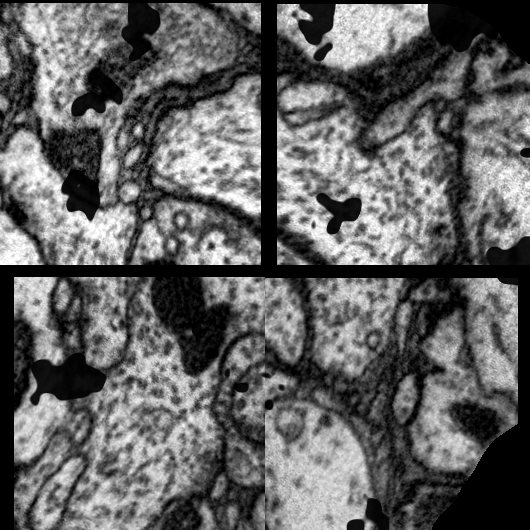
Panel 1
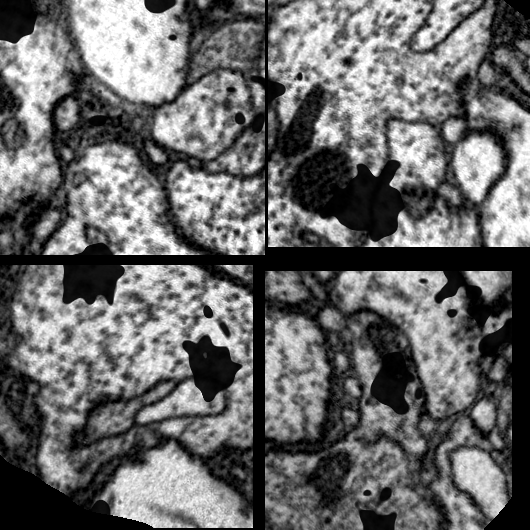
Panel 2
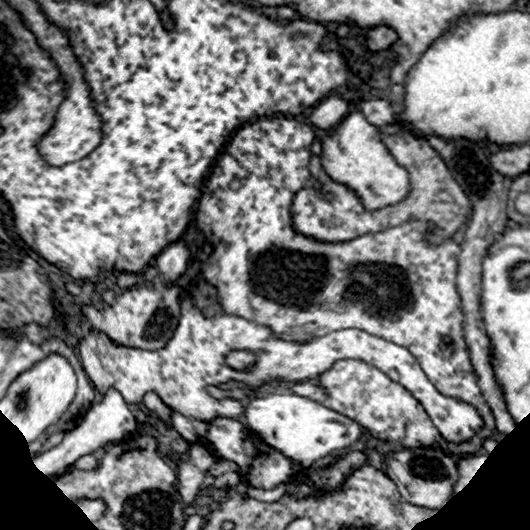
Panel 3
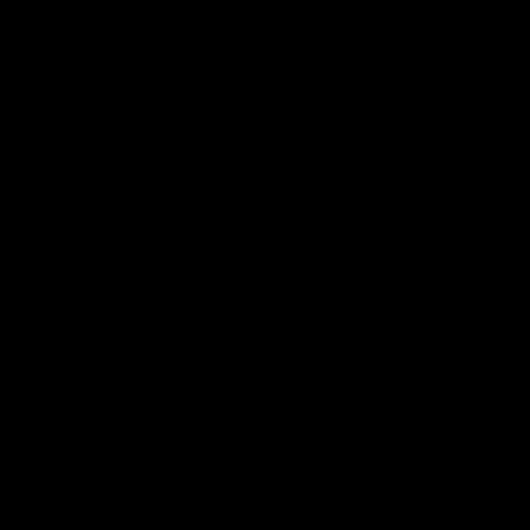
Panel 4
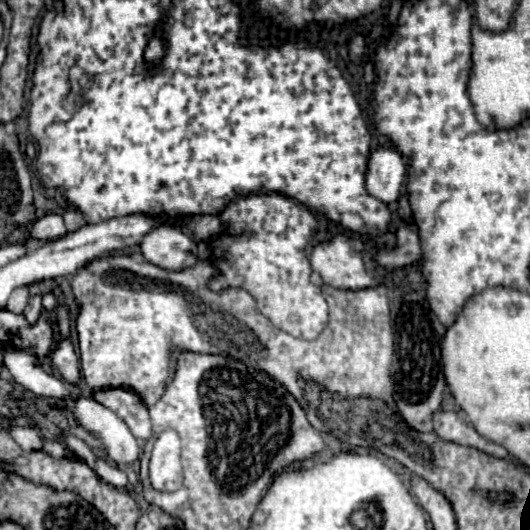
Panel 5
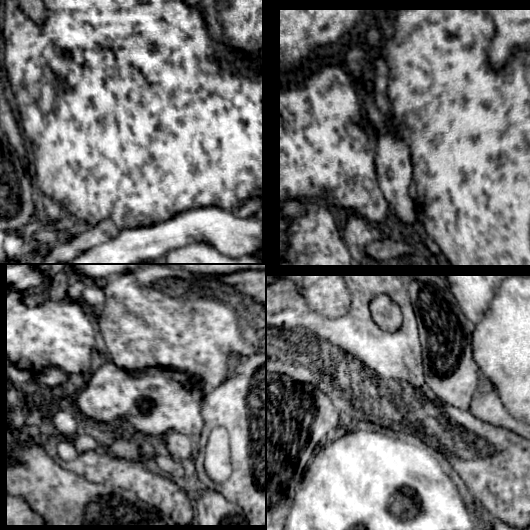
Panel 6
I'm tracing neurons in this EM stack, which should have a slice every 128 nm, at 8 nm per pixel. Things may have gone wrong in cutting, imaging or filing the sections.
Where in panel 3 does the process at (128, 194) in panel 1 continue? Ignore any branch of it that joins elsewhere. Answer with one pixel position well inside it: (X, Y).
(173, 261)

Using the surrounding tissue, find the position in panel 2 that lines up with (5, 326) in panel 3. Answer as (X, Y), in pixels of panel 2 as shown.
(403, 513)

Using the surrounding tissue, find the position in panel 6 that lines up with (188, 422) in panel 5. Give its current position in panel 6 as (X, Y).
(235, 416)

